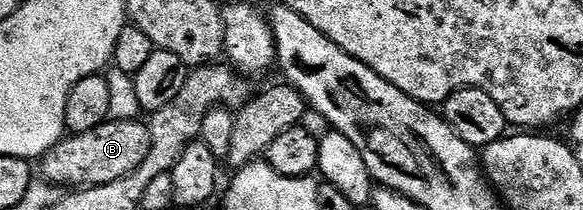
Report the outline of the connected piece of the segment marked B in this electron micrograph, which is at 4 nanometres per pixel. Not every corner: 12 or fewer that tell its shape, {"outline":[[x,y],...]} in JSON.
{"outline":[[109,119],[40,160],[44,182],[98,187],[151,153],[148,122]]}

